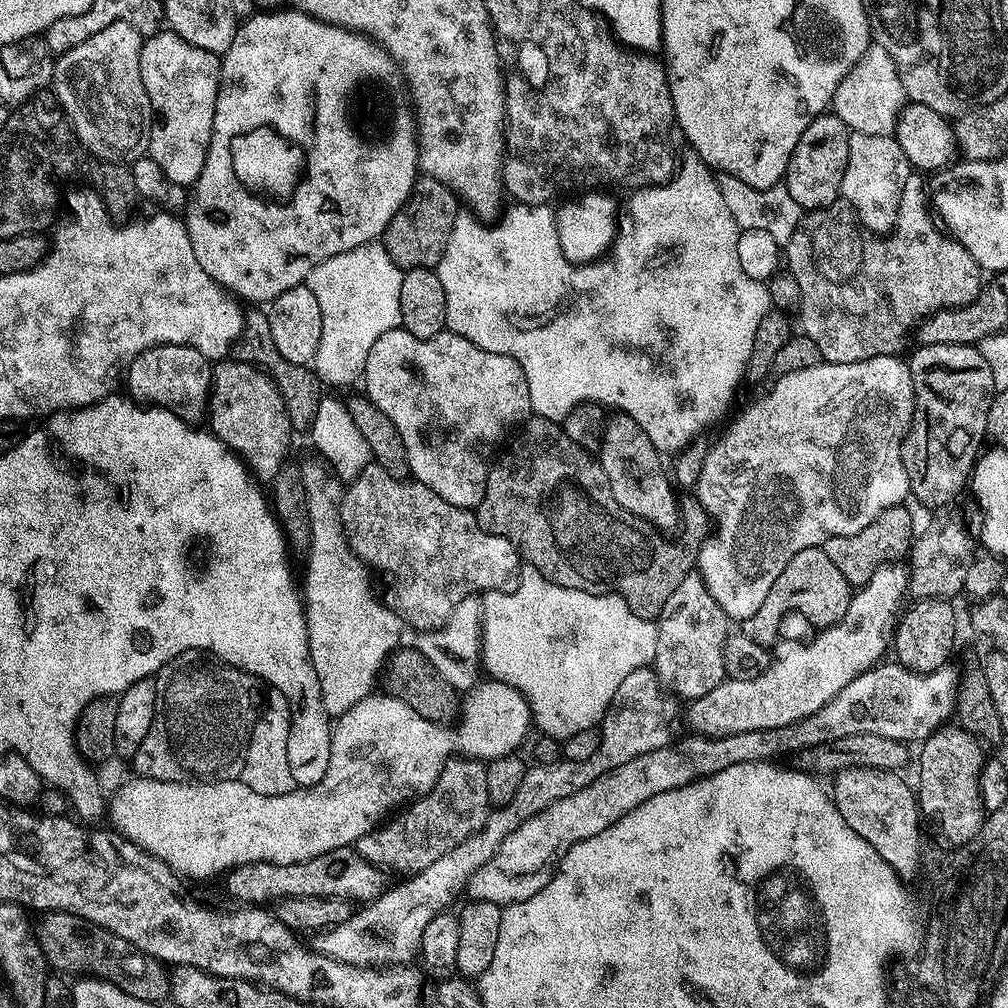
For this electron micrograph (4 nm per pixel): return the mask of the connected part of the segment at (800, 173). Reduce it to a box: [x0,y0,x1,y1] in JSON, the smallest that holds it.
[783,114,850,210]

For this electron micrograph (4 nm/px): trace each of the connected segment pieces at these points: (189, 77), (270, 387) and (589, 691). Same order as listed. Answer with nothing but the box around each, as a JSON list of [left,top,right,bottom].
[[140,30,221,186],[210,358,294,482],[480,563,656,742]]

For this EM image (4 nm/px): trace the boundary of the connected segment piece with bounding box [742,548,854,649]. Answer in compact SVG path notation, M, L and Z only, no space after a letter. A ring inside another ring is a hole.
M807 548L794 554L790 562L786 562L786 570L778 574L774 586L770 586L770 594L766 594L766 602L762 602L762 610L754 613L754 618L746 618L742 621L742 631L750 642L758 642L758 646L771 649L775 645L780 632L780 619L787 612L805 612L812 616L816 612L816 600L837 600L840 606L847 605L854 595L853 585L842 578L838 566L826 558L826 554L820 548Z

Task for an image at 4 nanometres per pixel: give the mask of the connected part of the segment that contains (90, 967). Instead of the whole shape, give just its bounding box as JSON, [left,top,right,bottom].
[34,912,170,1005]

